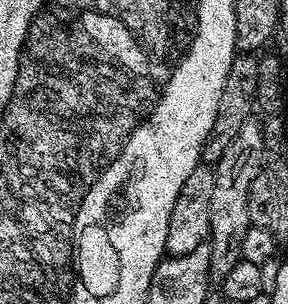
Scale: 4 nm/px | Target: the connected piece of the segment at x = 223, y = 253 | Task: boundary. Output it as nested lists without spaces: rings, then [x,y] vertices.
[[[249,121],[242,125],[238,137],[230,141],[226,153],[214,164],[216,180],[214,194],[210,197],[210,269],[209,276],[213,280],[222,281],[234,265],[240,263],[240,242],[246,237],[249,227],[252,226],[248,212],[248,191],[254,181],[262,174],[260,167],[266,156],[264,129],[259,122]]]

